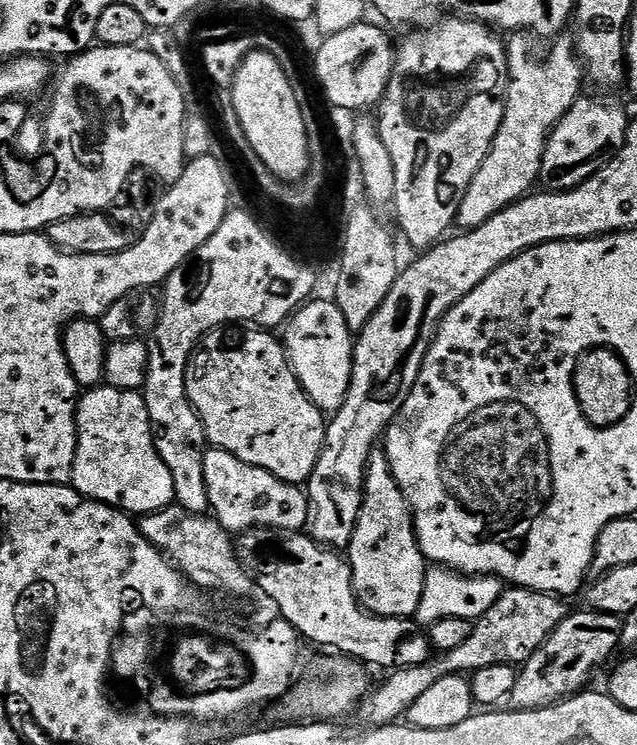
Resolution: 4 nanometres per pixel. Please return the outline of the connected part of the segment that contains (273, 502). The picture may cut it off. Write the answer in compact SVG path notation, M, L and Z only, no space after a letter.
M209 447L204 454L206 494L211 515L230 534L247 532L249 528L270 528L282 532L298 532L308 526L308 493L299 484L287 484L258 466L250 466L234 454Z

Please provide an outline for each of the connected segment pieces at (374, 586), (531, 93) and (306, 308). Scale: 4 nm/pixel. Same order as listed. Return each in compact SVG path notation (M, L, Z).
M383 450L373 451L368 459L358 522L346 549L346 559L352 568L356 596L366 611L375 616L415 617L429 565L416 541L412 508L392 477L392 467Z
M553 39L552 49L544 57L536 56L535 50L524 40L516 40L507 45L509 81L504 94L502 126L498 126L498 134L478 174L474 174L474 182L470 182L466 194L460 199L456 224L461 229L482 226L482 222L509 204L524 199L533 191L532 183L535 185L539 181L548 135L582 95L582 65L573 41L564 39Z
M309 299L292 313L283 325L282 343L288 353L292 373L304 387L306 395L320 407L321 412L335 414L342 406L350 386L354 334L346 326L346 318L342 318L342 310L338 310L335 299L316 299Z

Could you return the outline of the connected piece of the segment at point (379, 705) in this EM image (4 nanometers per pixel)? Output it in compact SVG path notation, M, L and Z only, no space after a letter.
M515 586L505 587L500 593L498 602L494 602L494 606L490 606L490 610L486 610L486 614L482 614L474 621L472 633L470 634L470 638L466 638L466 642L454 646L454 650L450 650L449 652L433 655L425 664L395 669L389 675L392 677L385 684L377 683L369 691L368 695L364 697L363 702L360 703L358 717L360 716L361 722L364 723L361 725L365 729L370 729L397 723L401 718L407 717L410 706L414 706L414 702L418 702L418 697L425 690L430 690L430 686L434 686L434 682L438 682L447 676L473 674L487 667L498 666L499 664L523 666L532 657L534 650L538 650L538 646L542 646L542 642L546 642L546 638L550 638L550 634L554 634L554 630L564 620L566 615L564 604L565 601L561 597L553 596L551 592L539 592L538 590Z

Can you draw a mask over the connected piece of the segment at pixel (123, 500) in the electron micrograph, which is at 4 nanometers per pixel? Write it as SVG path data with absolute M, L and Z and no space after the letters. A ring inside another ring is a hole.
M97 386L79 397L71 487L90 500L137 517L174 503L174 478L170 478L170 470L166 470L166 462L156 449L150 414L140 392Z

